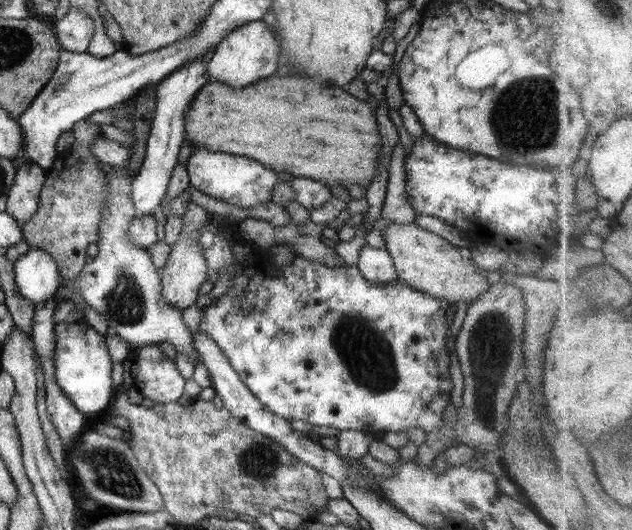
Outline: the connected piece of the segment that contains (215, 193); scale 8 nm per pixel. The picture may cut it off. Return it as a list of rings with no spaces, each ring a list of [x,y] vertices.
[[[198,148],[193,150],[186,166],[190,185],[203,194],[227,202],[230,206],[251,209],[271,200],[275,183],[280,180],[278,172],[245,156],[213,152]]]

